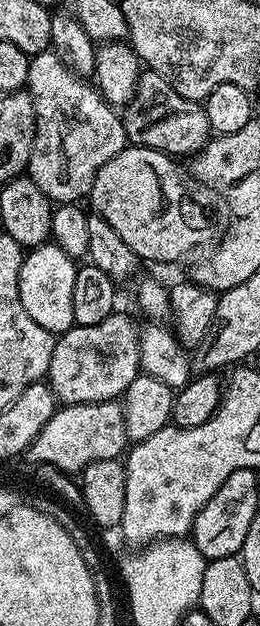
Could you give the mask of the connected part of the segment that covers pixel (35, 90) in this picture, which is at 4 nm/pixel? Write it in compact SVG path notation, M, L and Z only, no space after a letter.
M51 49L30 58L26 90L35 105L35 139L27 176L54 203L77 203L88 198L99 167L127 147L118 110L102 99L90 80L74 73Z

